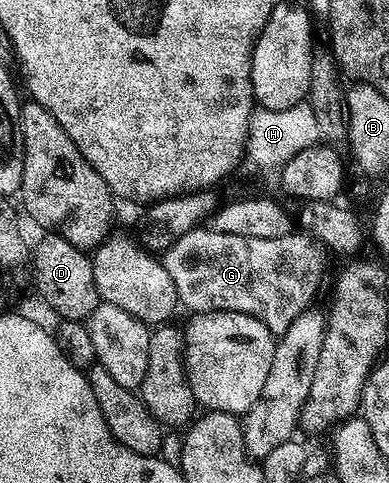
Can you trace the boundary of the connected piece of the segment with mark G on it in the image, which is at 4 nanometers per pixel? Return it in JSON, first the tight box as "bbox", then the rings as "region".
{"bbox":[161,226,329,338],"region":[[[200,226],[193,229],[189,234],[177,238],[177,242],[173,242],[173,246],[162,253],[161,259],[165,270],[169,270],[169,278],[173,278],[173,286],[177,286],[180,305],[184,309],[187,307],[189,310],[188,313],[240,312],[241,314],[249,314],[263,323],[270,330],[272,336],[278,338],[282,336],[285,330],[289,330],[289,326],[293,326],[293,322],[302,312],[308,311],[314,305],[311,303],[314,302],[315,295],[318,294],[319,287],[323,284],[323,271],[327,268],[327,259],[329,259],[329,256],[318,240],[314,240],[311,236],[299,230],[293,230],[290,234],[281,238],[241,238],[237,234],[215,232],[210,226]]]}

